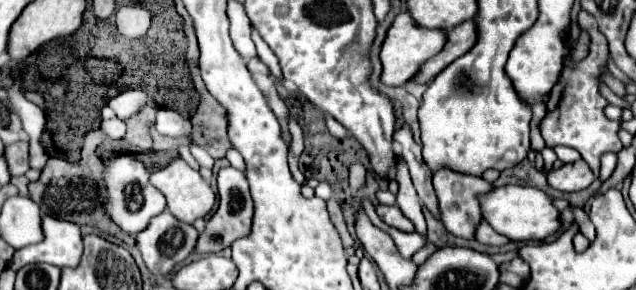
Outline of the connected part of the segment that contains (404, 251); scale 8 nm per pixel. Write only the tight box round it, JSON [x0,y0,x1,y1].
[370,215,426,259]

